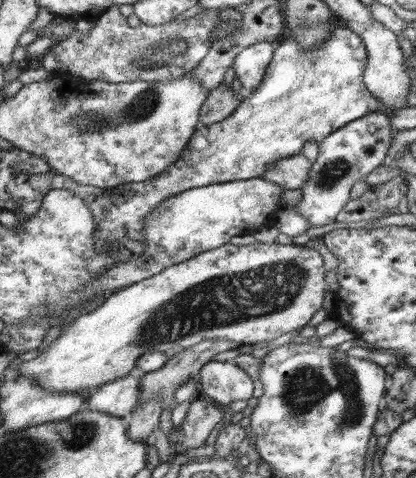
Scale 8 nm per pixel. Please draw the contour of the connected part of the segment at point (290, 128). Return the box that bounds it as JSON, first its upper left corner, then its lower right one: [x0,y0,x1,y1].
[29,22,383,251]

